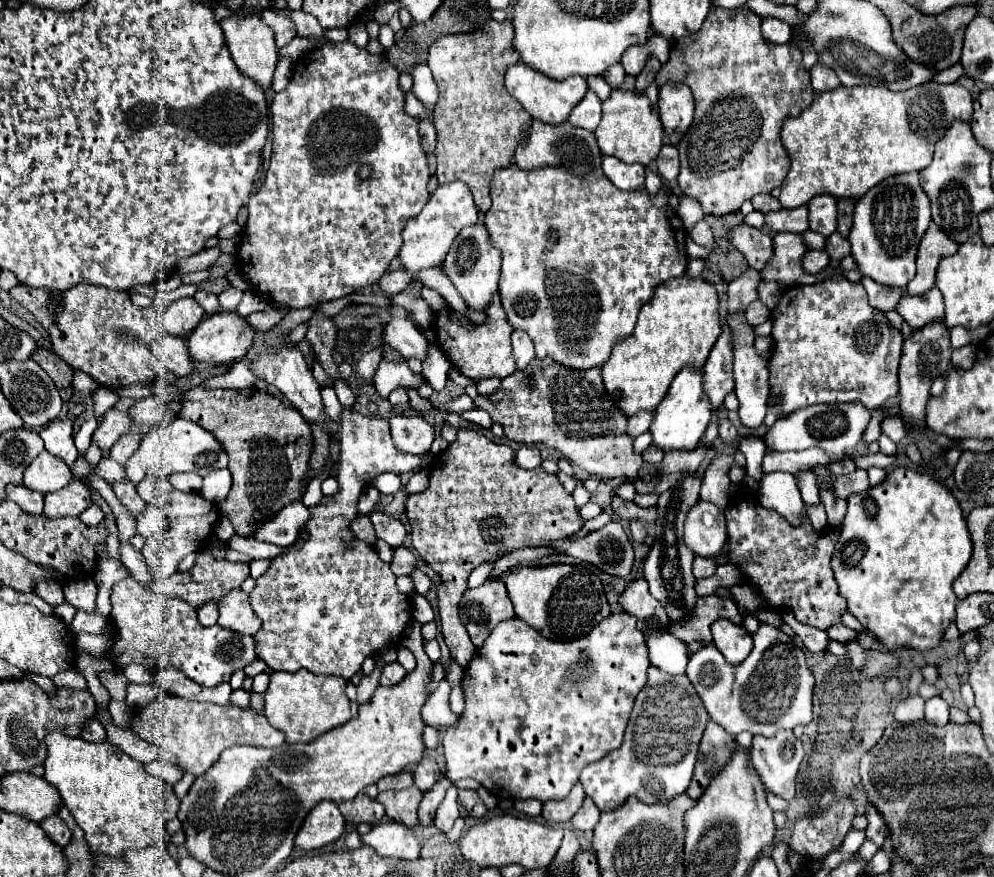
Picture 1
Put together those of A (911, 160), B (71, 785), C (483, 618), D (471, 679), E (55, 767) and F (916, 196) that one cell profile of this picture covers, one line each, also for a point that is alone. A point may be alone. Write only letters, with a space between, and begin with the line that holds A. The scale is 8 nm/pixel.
A
B E
C
D
F

